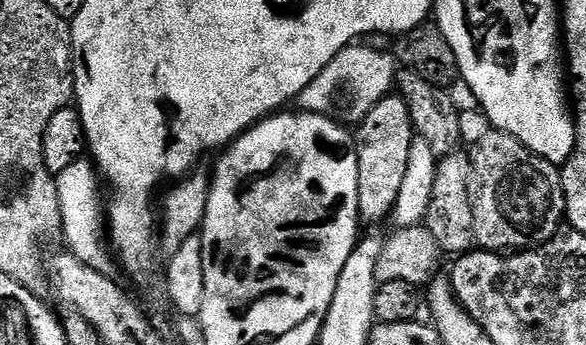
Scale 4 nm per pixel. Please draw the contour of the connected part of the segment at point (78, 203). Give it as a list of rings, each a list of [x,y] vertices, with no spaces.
[[[86,158],[69,165],[69,169],[65,169],[65,173],[58,175],[55,180],[63,218],[61,235],[62,238],[67,238],[66,250],[77,256],[85,265],[98,271],[110,272],[113,255],[105,242],[105,203],[104,200],[103,203],[99,200],[99,183],[101,187],[101,179],[94,162]]]

